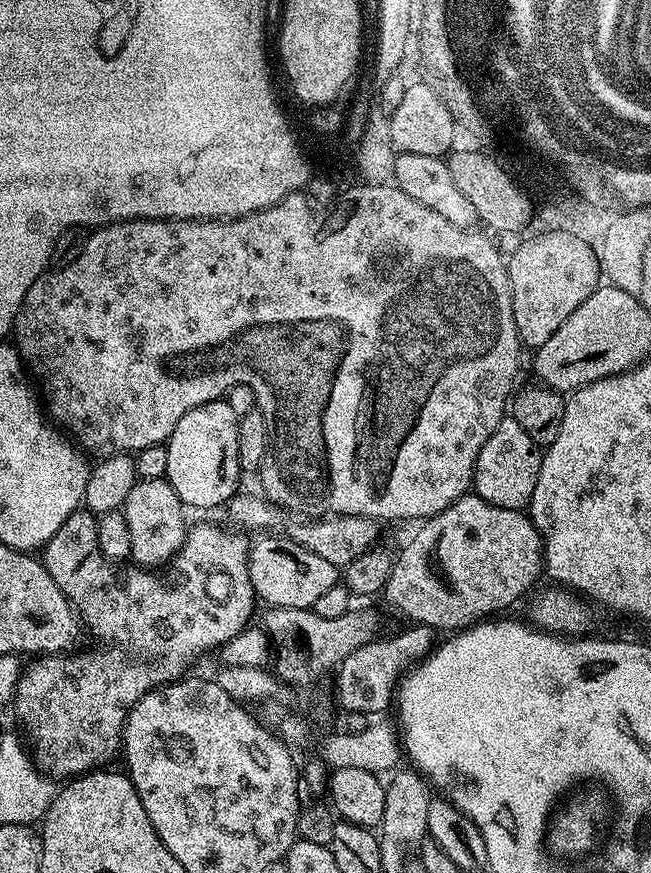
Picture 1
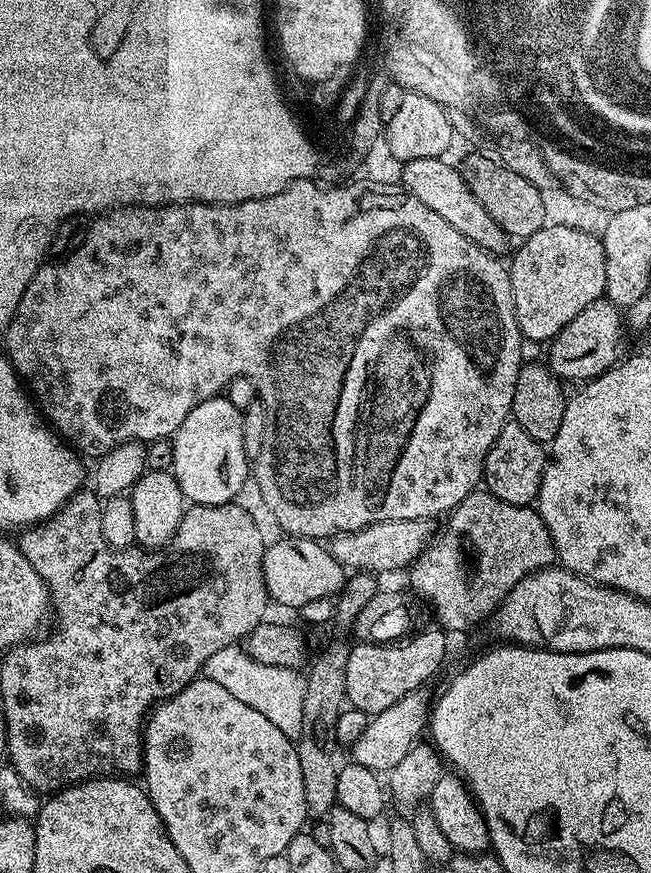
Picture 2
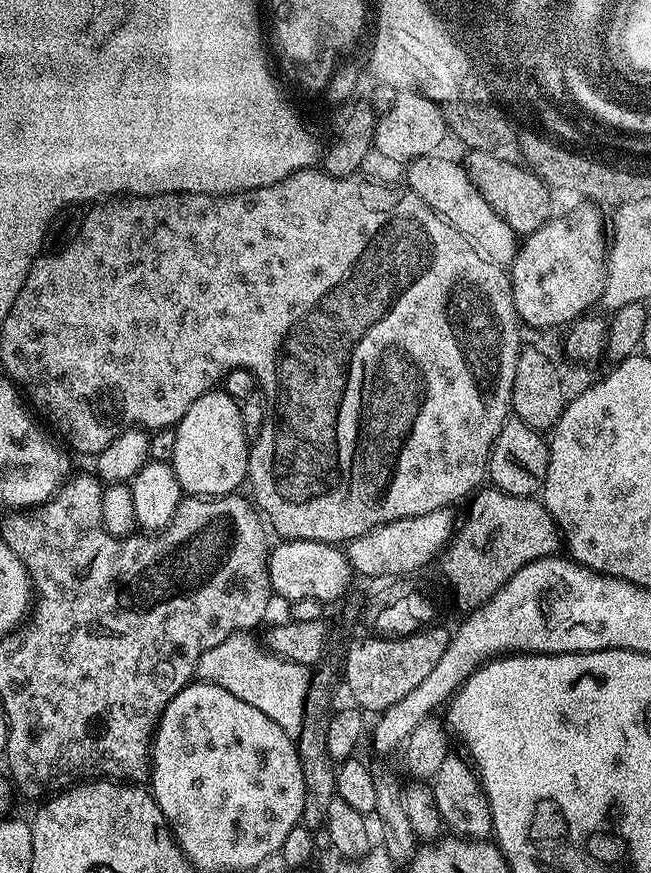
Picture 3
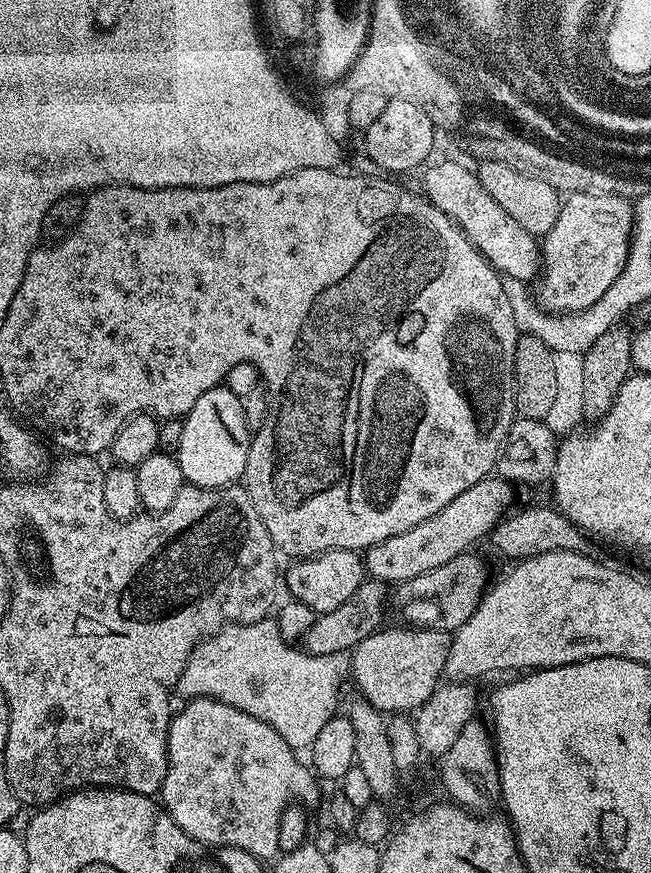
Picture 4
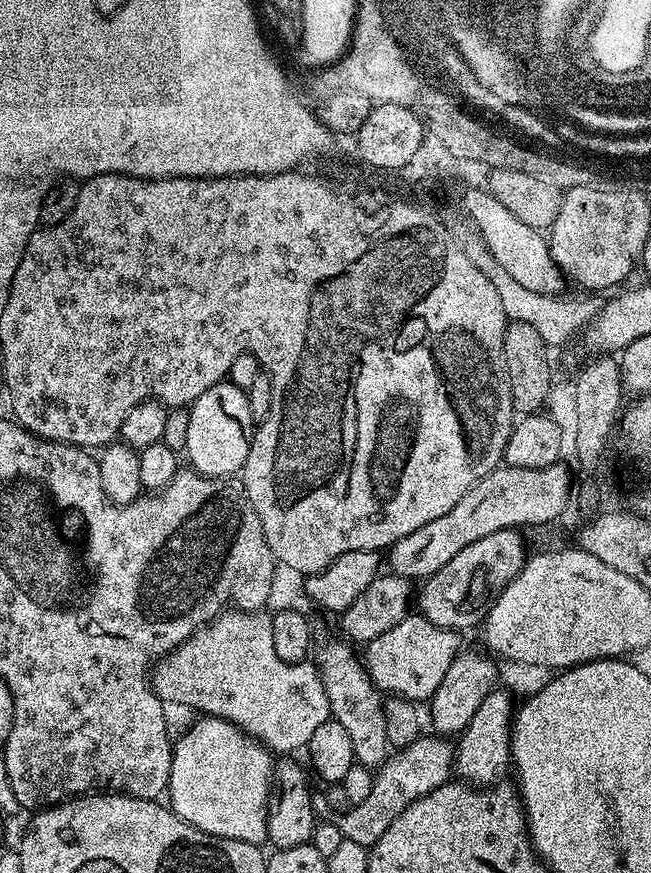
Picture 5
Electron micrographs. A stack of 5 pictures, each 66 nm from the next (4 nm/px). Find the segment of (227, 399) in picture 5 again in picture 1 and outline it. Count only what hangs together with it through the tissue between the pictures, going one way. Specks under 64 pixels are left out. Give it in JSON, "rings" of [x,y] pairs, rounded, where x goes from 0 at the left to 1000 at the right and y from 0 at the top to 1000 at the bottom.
{"rings":[[[349,457],[326,458],[320,463],[303,463],[267,488],[264,499],[255,506],[258,528],[255,538],[258,556],[270,562],[273,570],[290,583],[332,582],[349,578],[364,567],[372,549],[366,529],[366,479],[359,470],[353,470]]]}

